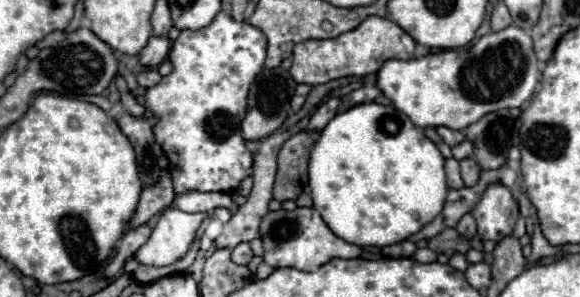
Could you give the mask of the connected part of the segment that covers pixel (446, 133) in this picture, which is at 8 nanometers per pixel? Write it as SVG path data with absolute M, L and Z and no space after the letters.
M439 126L437 132L439 132L439 136L443 138L443 142L445 142L447 146L451 146L451 148L457 146L457 144L461 144L461 142L465 140L463 132L457 132L457 130L451 130L451 128L443 128L443 126Z

